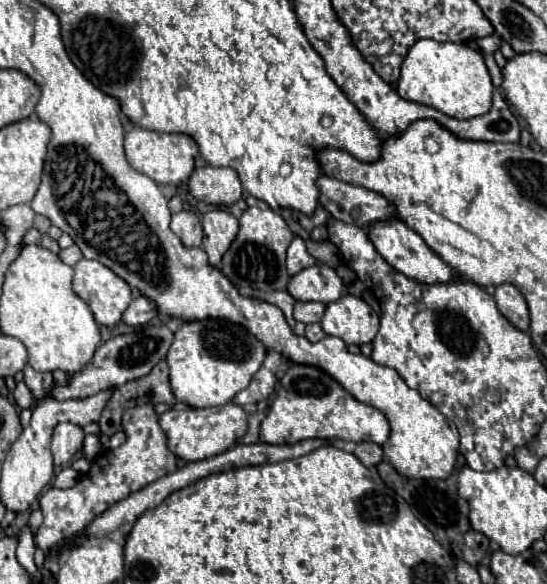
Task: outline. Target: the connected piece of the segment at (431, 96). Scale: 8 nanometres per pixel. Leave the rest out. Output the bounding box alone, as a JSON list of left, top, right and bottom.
[397,40,493,120]

